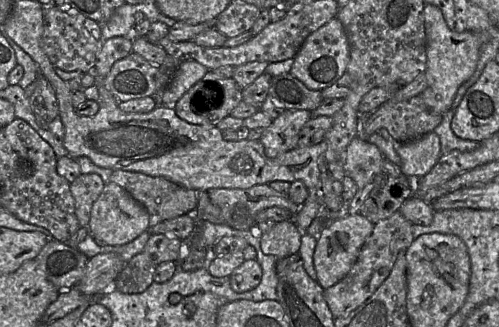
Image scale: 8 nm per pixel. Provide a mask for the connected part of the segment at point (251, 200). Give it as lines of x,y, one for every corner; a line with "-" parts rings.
268,184
248,189
213,188
208,193
210,201
220,208
224,223
236,230
250,230
256,224
257,213
267,208
280,207
292,214
300,208
287,195
276,192

